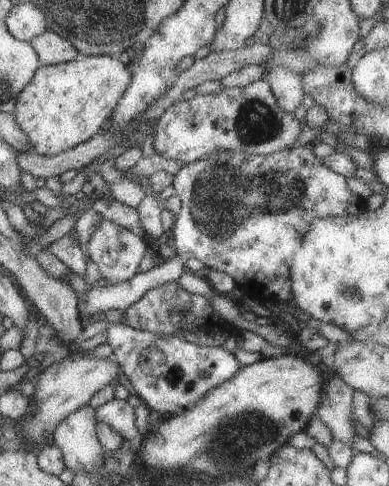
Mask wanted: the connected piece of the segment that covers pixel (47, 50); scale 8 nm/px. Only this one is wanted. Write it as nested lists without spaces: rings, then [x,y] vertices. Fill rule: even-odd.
[[[49,29],[31,39],[30,44],[38,53],[41,66],[67,63],[79,59],[81,56],[80,52],[75,51],[75,47],[67,39],[63,39],[61,35],[57,35]]]

